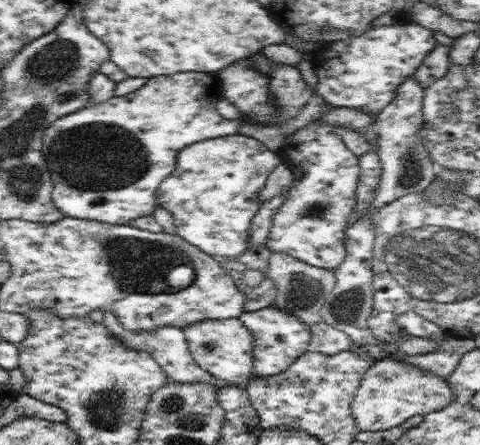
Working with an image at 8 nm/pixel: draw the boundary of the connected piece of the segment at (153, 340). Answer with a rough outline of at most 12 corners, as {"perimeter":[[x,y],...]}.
{"perimeter":[[116,315],[103,325],[126,347],[149,352],[170,381],[220,381],[189,351],[182,329],[125,331]]}

